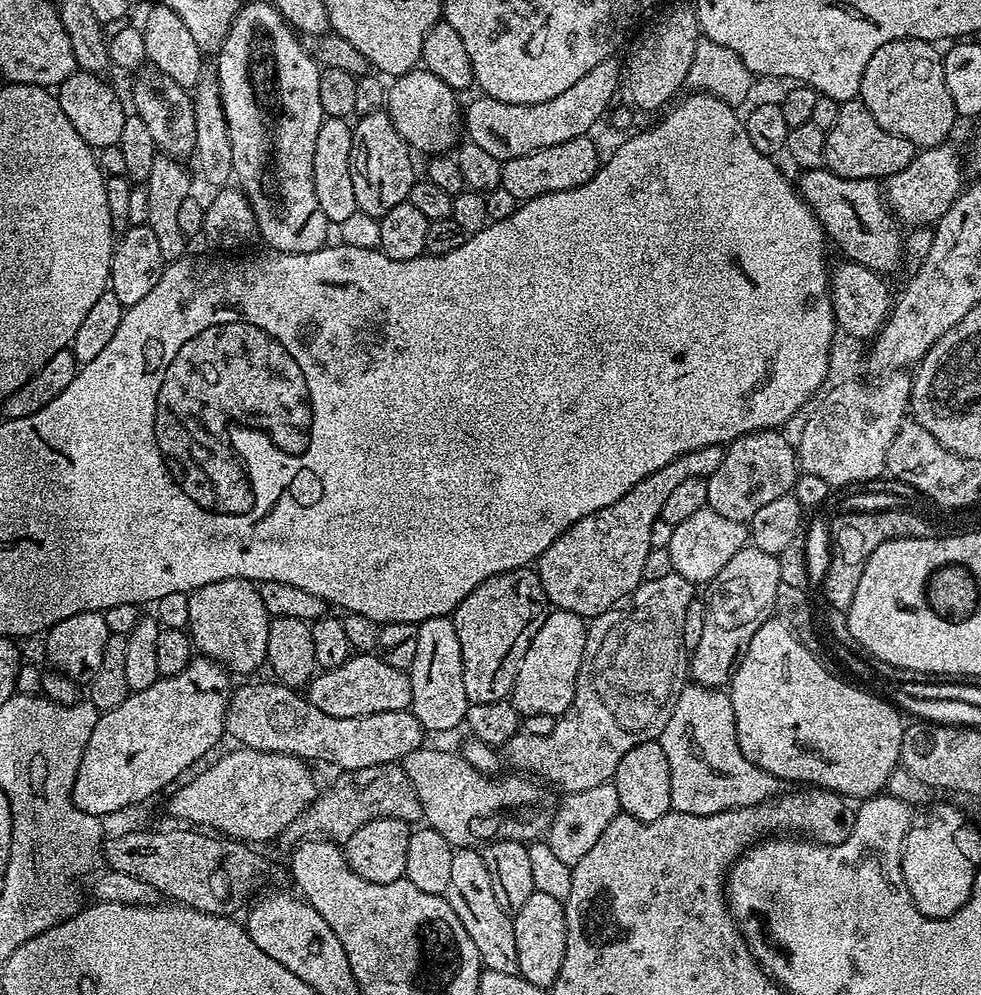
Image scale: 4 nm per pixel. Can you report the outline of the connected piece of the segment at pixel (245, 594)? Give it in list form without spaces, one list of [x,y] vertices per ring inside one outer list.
[[[226,578],[222,582],[210,582],[191,593],[188,601],[190,602],[190,622],[186,631],[199,655],[207,656],[208,659],[223,664],[225,669],[232,674],[252,672],[259,664],[261,667],[267,661],[266,638],[270,617],[266,606],[262,606],[260,589],[253,581]]]

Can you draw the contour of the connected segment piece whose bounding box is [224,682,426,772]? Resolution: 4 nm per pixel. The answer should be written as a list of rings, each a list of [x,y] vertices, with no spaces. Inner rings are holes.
[[[244,684],[232,693],[224,727],[237,745],[290,754],[299,760],[321,760],[333,764],[340,772],[366,770],[366,766],[395,764],[406,754],[418,750],[425,743],[426,733],[418,718],[411,712],[386,710],[382,714],[362,714],[354,718],[334,718],[322,714],[318,706],[308,701],[307,695],[285,684]]]

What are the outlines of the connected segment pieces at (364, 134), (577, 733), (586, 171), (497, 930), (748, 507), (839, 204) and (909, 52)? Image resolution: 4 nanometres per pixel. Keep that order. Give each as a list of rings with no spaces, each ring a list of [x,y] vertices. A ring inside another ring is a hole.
[[[387,111],[359,117],[352,124],[350,150],[350,182],[354,186],[356,210],[379,218],[386,214],[386,210],[394,210],[394,206],[405,203],[418,179],[412,159],[412,149],[394,130],[394,122],[390,122]]]
[[[672,571],[666,578],[644,580],[619,604],[595,617],[587,625],[586,646],[572,704],[547,736],[518,734],[510,738],[506,746],[507,763],[509,760],[516,767],[513,769],[531,774],[545,785],[560,787],[561,793],[571,794],[609,783],[619,762],[634,746],[659,741],[666,722],[670,722],[670,714],[674,714],[678,694],[682,694],[690,676],[690,650],[684,645],[684,631],[686,610],[690,610],[692,599],[694,585]]]
[[[591,135],[569,138],[566,142],[558,142],[558,146],[546,146],[542,150],[534,150],[530,154],[522,154],[522,158],[510,158],[500,165],[502,178],[500,187],[509,194],[514,194],[517,202],[533,200],[542,194],[554,194],[558,190],[574,190],[600,169],[602,156],[596,149]]]
[[[457,848],[450,862],[450,886],[446,886],[444,896],[450,910],[458,914],[458,922],[466,926],[470,942],[478,946],[481,965],[487,970],[498,970],[498,974],[518,973],[518,945],[514,942],[512,916],[494,898],[494,886],[486,871],[483,851],[476,848]]]
[[[780,430],[751,432],[727,445],[718,470],[707,477],[708,507],[722,514],[722,518],[744,524],[752,520],[762,506],[774,502],[774,498],[789,495],[796,485],[798,452],[784,434]]]
[[[815,168],[814,170],[810,170],[809,172],[804,172],[802,178],[804,181],[799,181],[798,188],[802,193],[805,202],[810,206],[810,210],[814,213],[814,215],[818,218],[818,222],[824,228],[825,237],[829,241],[832,240],[837,244],[838,247],[841,248],[842,251],[845,252],[847,259],[851,261],[853,264],[861,264],[862,266],[866,266],[870,270],[874,270],[875,272],[881,274],[889,274],[888,272],[892,272],[896,267],[900,264],[900,255],[904,252],[904,240],[900,237],[900,231],[902,231],[901,225],[898,223],[895,216],[892,214],[892,209],[889,208],[887,199],[882,191],[881,185],[874,180],[855,180],[854,178],[842,178],[838,174],[834,174],[833,172],[828,171],[827,168]]]
[[[895,40],[886,42],[886,46],[878,46],[874,54],[870,54],[870,62],[866,62],[866,70],[862,74],[859,99],[874,114],[874,122],[882,126],[890,134],[898,138],[906,138],[917,149],[937,148],[949,139],[952,127],[958,123],[954,98],[950,98],[950,90],[946,90],[946,74],[941,49],[935,43],[926,40]]]

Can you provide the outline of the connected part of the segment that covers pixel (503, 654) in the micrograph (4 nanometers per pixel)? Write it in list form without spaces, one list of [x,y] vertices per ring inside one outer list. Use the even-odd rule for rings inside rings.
[[[531,567],[506,570],[486,578],[451,614],[452,625],[458,634],[458,646],[462,646],[462,682],[466,686],[466,698],[469,704],[478,702],[498,702],[511,697],[512,687],[518,674],[518,666],[538,630],[546,622],[550,605],[542,590],[540,576]]]

